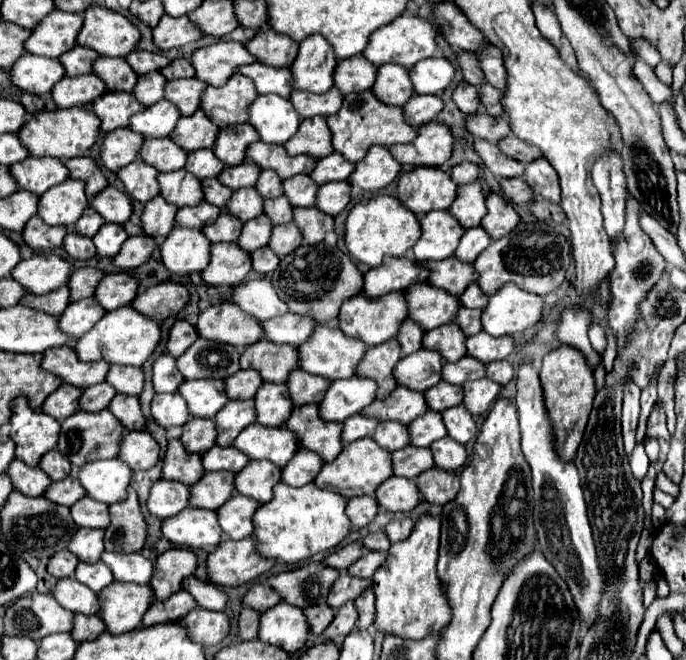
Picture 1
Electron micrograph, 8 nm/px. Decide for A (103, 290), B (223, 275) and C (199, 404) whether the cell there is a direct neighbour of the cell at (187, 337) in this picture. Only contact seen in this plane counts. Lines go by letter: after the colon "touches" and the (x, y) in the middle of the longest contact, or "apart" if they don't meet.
A: apart
B: apart
C: apart

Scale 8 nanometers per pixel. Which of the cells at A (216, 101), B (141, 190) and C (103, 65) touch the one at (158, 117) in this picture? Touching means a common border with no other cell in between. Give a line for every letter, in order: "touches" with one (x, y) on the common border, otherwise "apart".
A: apart
B: apart
C: apart

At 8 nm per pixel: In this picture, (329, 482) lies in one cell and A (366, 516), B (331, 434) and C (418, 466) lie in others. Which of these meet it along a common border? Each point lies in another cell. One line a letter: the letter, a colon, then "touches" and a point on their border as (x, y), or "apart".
A: touches (362, 495)
B: touches (336, 456)
C: touches (392, 463)

